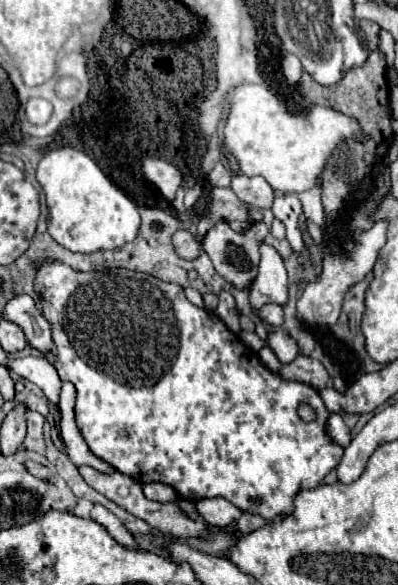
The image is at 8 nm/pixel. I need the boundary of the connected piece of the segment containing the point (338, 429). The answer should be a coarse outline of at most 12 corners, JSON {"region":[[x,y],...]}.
{"region":[[331,413],[327,431],[341,447],[351,441],[351,431],[341,415]]}

